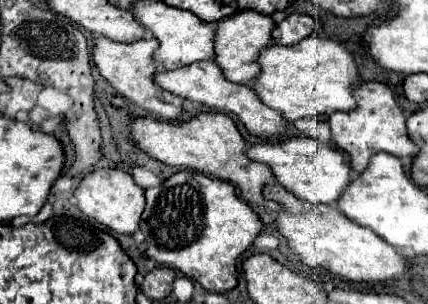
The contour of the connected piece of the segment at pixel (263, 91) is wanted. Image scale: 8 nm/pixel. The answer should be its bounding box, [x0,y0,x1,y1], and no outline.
[254,36,362,122]

